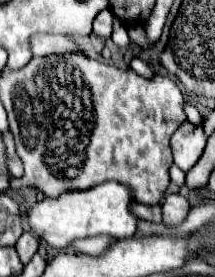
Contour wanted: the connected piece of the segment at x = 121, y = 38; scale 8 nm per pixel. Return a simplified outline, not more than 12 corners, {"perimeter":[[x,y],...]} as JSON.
{"perimeter":[[122,22],[114,24],[112,42],[118,48],[130,46]]}

